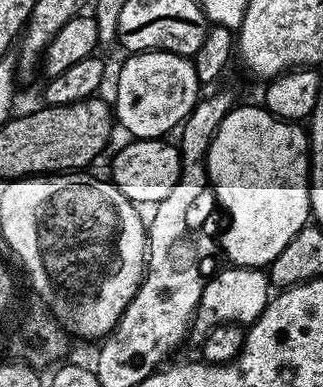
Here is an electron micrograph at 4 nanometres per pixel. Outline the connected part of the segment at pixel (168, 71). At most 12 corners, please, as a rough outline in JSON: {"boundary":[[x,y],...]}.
{"boundary":[[126,56],[113,115],[137,139],[170,136],[201,98],[195,64]]}

